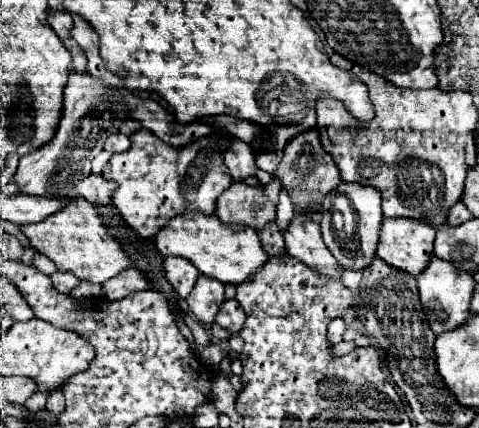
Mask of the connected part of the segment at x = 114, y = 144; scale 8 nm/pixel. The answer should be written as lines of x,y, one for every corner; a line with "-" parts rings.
111,133
107,137
107,143
105,143
105,149
109,153
117,153
117,151
127,151
129,147
129,137
123,135
123,133

